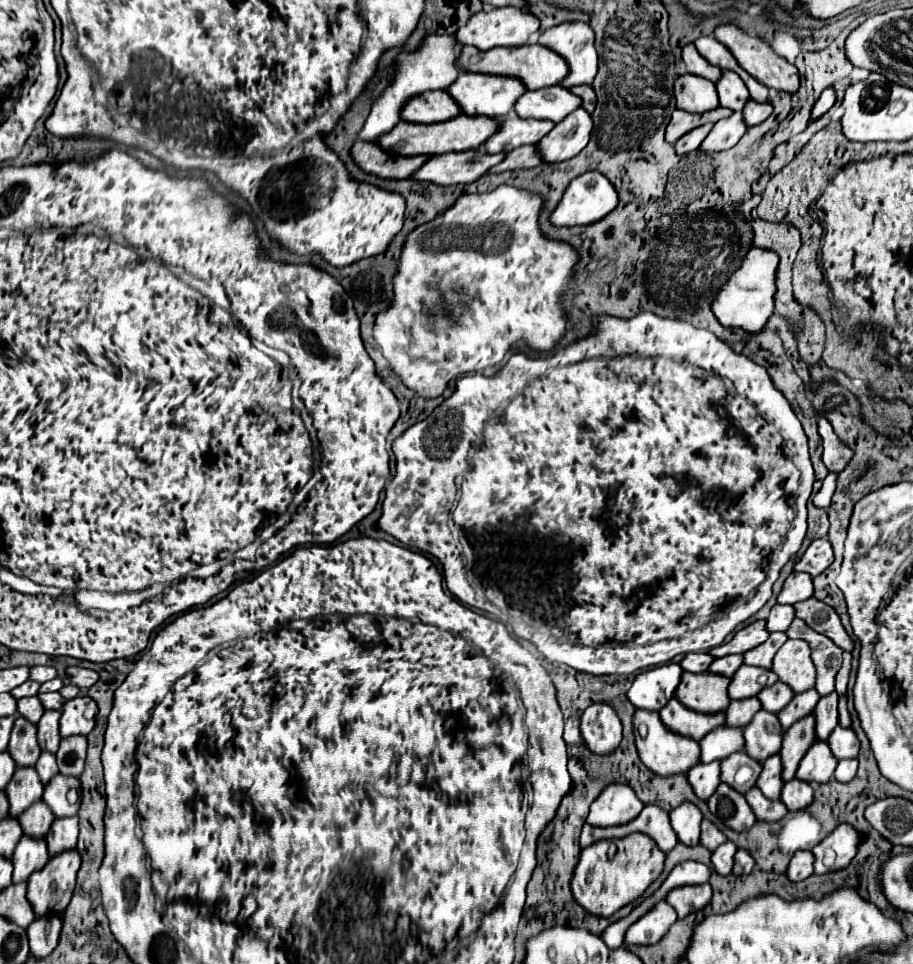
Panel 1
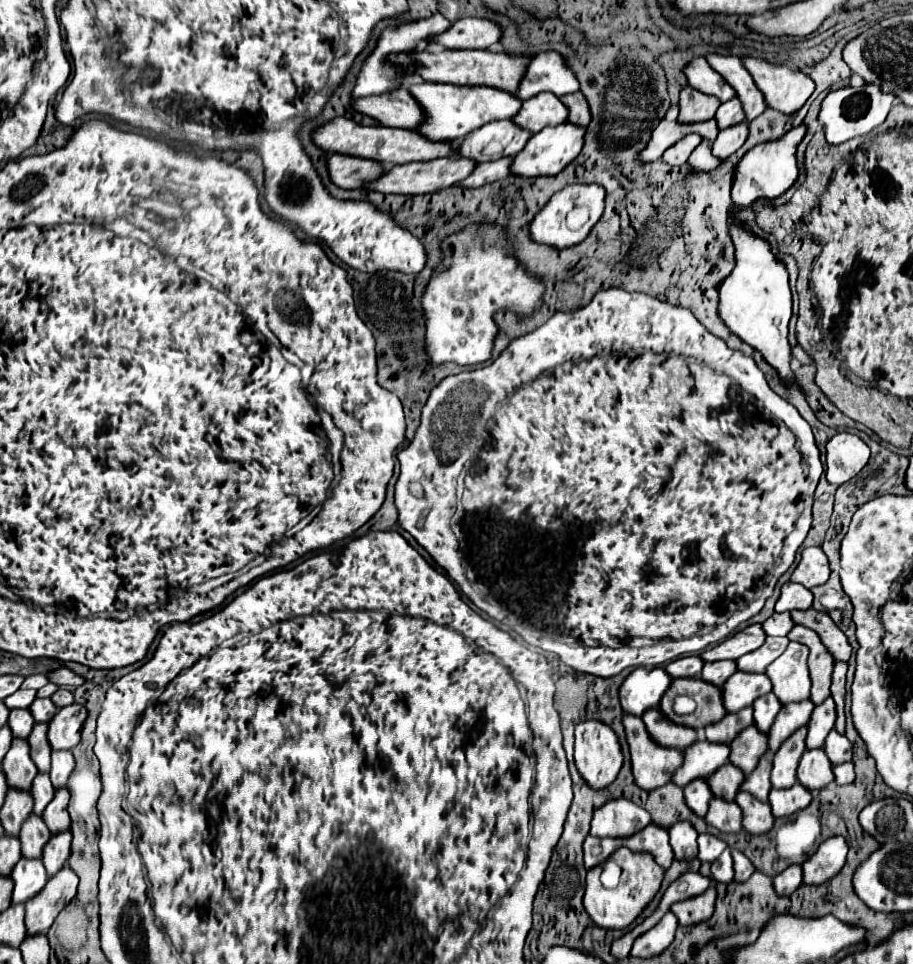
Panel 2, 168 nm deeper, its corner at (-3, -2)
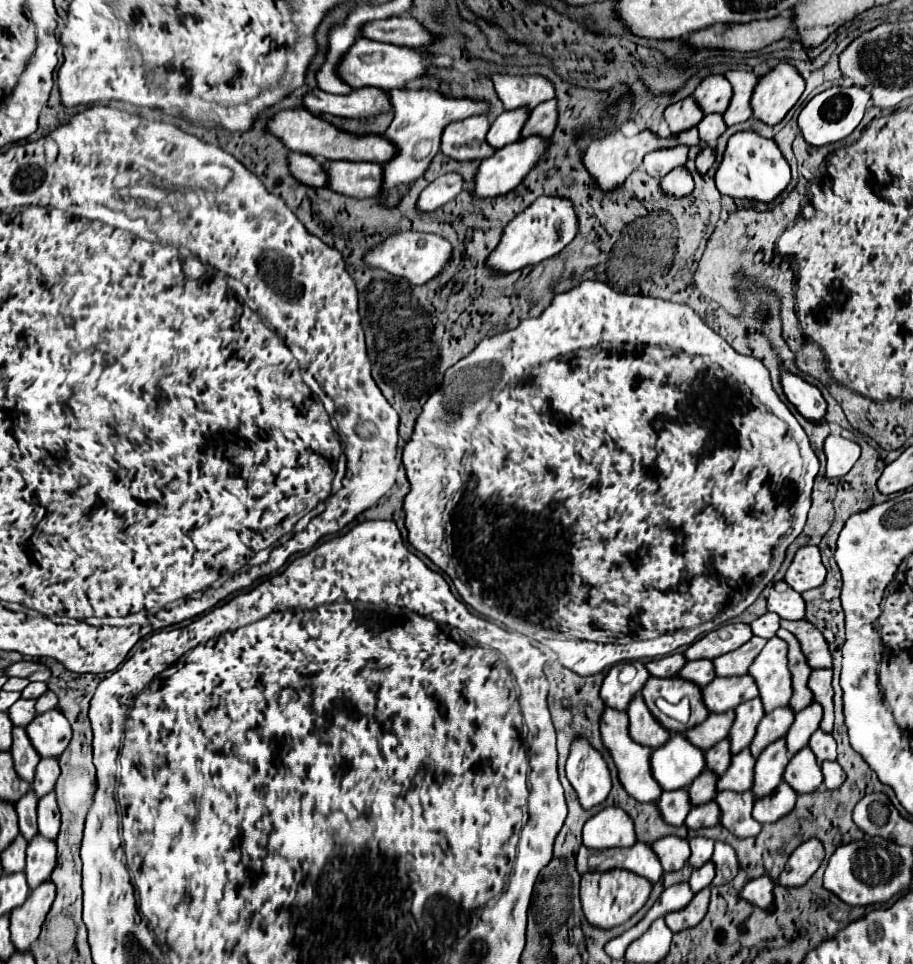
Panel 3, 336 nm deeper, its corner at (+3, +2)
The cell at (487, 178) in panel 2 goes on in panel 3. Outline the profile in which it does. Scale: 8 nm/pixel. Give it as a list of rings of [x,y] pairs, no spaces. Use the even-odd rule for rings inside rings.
[[[447,173],[443,177],[435,179],[433,183],[429,183],[421,191],[415,207],[417,207],[417,211],[435,211],[435,209],[443,207],[445,203],[449,203],[451,199],[455,199],[461,193],[461,189],[463,189],[461,175]]]

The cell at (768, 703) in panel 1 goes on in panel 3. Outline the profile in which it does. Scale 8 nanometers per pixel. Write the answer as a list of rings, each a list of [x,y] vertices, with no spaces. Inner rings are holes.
[[[751,699],[735,709],[735,721],[729,733],[731,741],[731,753],[739,753],[741,749],[749,747],[751,739],[755,737],[755,729],[763,717],[763,705],[759,699]]]

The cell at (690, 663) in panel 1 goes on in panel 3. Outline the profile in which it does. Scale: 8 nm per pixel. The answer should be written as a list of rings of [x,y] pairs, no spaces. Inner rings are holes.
[[[673,653],[661,659],[649,661],[647,671],[651,673],[651,677],[675,677],[683,667],[683,663],[685,663],[685,657],[681,653]]]

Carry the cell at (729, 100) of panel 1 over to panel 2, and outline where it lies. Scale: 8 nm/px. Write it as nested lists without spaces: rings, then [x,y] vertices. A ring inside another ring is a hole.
[[[737,97],[721,103],[721,107],[717,109],[717,125],[719,129],[725,129],[725,127],[731,127],[731,125],[737,125],[745,119],[745,113],[741,109],[741,101],[737,101]]]

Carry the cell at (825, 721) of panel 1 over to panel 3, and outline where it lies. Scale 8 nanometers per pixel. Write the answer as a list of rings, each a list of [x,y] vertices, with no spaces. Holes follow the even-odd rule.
[[[811,703],[809,707],[805,707],[795,715],[795,721],[785,735],[789,757],[793,757],[797,751],[801,751],[807,745],[809,737],[819,729],[821,717],[823,717],[823,709],[819,703]]]

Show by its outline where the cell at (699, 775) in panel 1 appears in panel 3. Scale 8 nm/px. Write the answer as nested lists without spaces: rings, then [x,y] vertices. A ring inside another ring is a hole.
[[[687,789],[663,791],[659,799],[659,813],[663,821],[667,821],[667,825],[673,825],[673,827],[683,825],[689,809],[691,809],[691,803],[687,797]]]

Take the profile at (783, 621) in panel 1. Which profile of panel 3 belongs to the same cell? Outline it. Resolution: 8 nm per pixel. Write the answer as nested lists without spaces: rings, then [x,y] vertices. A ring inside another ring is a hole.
[[[765,613],[763,617],[759,617],[751,623],[751,629],[753,629],[753,635],[771,639],[771,637],[775,637],[775,633],[779,629],[779,617],[775,617],[775,613]]]

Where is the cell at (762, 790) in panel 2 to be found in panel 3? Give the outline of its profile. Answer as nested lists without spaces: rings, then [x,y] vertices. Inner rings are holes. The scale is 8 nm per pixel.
[[[743,749],[737,755],[733,755],[727,773],[723,773],[715,785],[717,791],[735,791],[735,793],[749,791],[753,779],[753,765],[755,759],[749,753],[749,749]]]

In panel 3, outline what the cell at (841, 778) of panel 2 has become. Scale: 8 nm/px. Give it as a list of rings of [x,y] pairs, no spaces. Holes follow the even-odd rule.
[[[823,761],[821,771],[823,771],[823,777],[825,777],[823,785],[827,789],[837,789],[839,785],[843,785],[845,773],[843,773],[843,769],[841,769],[841,765],[837,761]]]

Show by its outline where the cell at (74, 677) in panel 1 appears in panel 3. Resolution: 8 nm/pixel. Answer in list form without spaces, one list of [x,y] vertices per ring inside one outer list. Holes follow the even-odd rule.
[[[19,661],[9,665],[3,675],[7,677],[25,677],[29,681],[47,681],[51,677],[51,671],[43,669],[41,663],[33,663],[33,661]]]

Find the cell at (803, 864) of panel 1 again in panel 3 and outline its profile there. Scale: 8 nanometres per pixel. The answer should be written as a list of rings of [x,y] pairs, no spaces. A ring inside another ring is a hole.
[[[763,875],[763,877],[747,881],[747,885],[743,887],[743,893],[739,893],[739,897],[751,901],[753,905],[759,905],[761,909],[767,909],[773,903],[773,887],[775,887],[775,881],[771,881],[767,875]]]

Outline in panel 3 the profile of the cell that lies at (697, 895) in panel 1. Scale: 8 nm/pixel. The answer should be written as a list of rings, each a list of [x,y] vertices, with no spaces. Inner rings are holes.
[[[701,889],[685,909],[665,915],[665,925],[673,933],[695,927],[699,921],[703,921],[705,913],[707,913],[707,905],[709,905],[709,889]]]

